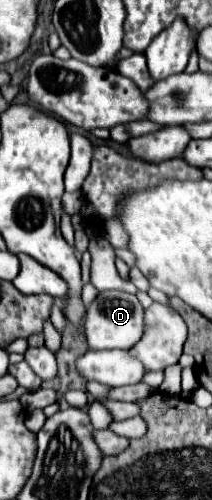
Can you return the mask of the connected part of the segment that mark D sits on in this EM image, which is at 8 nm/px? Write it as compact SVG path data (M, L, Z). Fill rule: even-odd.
M101 291L87 307L83 333L87 349L131 349L143 333L143 307L139 299L123 291Z

